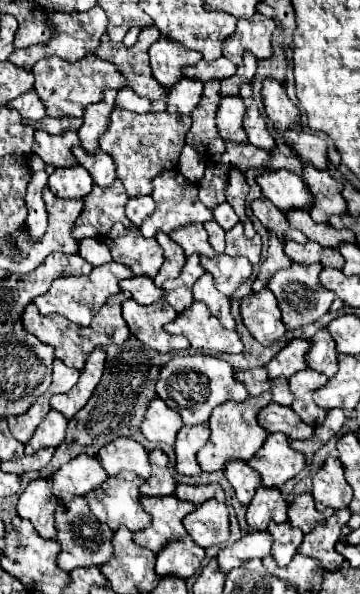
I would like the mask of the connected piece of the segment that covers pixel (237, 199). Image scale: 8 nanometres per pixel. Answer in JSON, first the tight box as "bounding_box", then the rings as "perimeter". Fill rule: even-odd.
{"bounding_box":[227,169,255,237],"perimeter":[[[231,169],[229,171],[229,179],[227,179],[227,203],[235,209],[239,221],[245,225],[245,237],[253,237],[255,235],[255,229],[253,229],[253,223],[249,221],[249,217],[245,215],[245,197],[249,193],[249,185],[243,177],[243,173],[239,169]]]}

